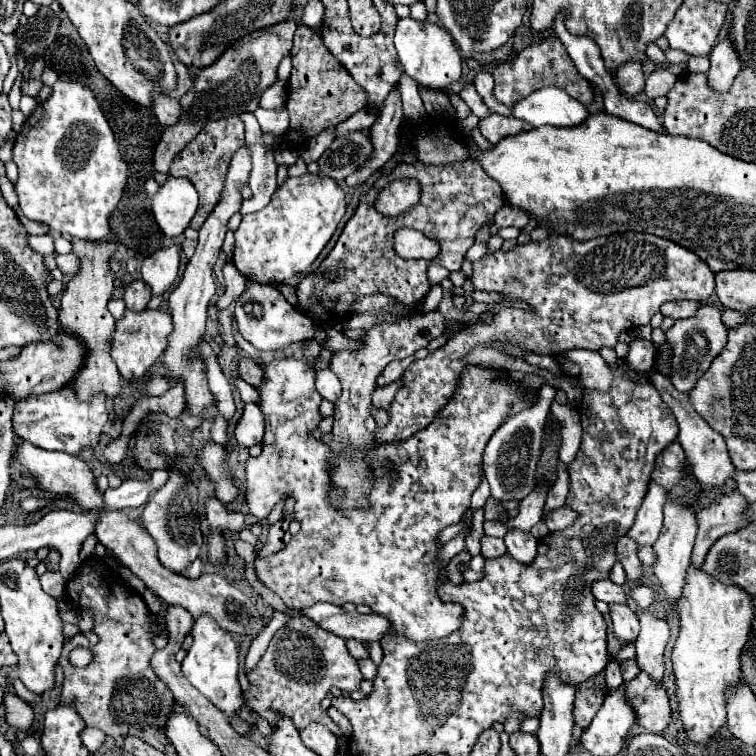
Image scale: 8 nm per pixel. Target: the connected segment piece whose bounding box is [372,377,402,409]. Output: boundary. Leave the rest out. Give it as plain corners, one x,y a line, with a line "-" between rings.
402,377
396,379
396,381
392,381
392,383
388,383
386,387
376,387
374,393
372,393
372,405
374,405
376,409
386,409
386,407
390,407
390,399
398,393
398,387
400,387
400,385
402,385

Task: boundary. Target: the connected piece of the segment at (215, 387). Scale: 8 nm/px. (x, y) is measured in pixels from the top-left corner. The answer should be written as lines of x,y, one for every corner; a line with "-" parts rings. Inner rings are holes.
202,341
200,347
198,347
198,353
202,355
202,361
204,361
204,367
206,367
206,379
208,379
208,387
210,387
210,393
214,397
214,403
218,407
218,413
230,421
230,417
234,415
234,399
232,399
232,389
230,389
230,383
228,379
224,377
224,373
220,371
220,365
218,365
218,355
214,353
214,349
210,347
208,341

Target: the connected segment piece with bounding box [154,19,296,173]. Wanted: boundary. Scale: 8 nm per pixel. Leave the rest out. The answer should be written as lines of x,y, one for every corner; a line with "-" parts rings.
290,19
278,25
272,25
264,31
266,35
258,35
256,31
252,35
242,37
238,43
234,43
234,47
230,47
230,51
226,51
226,55
222,55
222,59
218,59
218,63
206,67
206,71
198,71
192,89
180,101
184,109
182,119
174,127
166,127
166,131
162,133
162,139
156,145
156,151
154,151
156,171
168,173
168,167
174,155
182,151
182,147
186,147
186,143
190,143
190,139
194,139
206,123
226,119
230,115
254,113
258,109
260,95
264,93
264,89
268,89
276,81
278,65
292,49
296,23

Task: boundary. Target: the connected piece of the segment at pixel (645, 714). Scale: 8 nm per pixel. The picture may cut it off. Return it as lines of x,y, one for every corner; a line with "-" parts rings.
640,673
634,681
624,683
626,697
634,705
638,725
652,733
662,733
672,717
664,683
656,683
648,673

